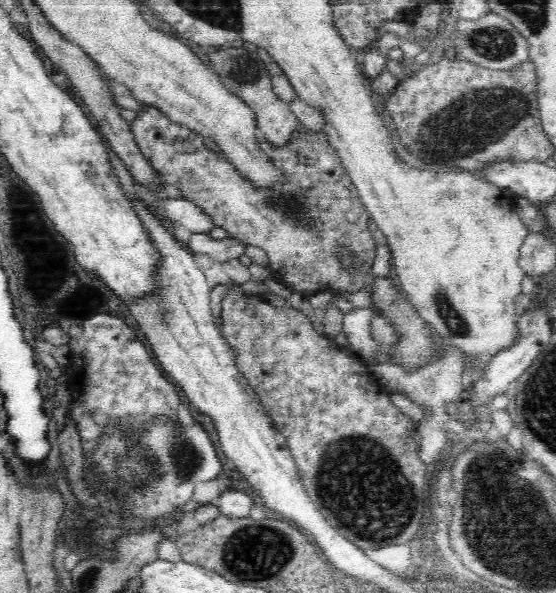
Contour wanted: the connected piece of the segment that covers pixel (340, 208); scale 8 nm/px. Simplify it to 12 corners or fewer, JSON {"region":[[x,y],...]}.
{"region":[[142,103],[129,124],[164,184],[306,295],[356,292],[371,217],[324,132],[261,148],[252,186],[205,137]]}

